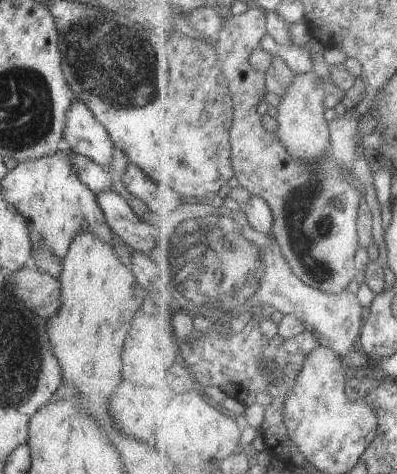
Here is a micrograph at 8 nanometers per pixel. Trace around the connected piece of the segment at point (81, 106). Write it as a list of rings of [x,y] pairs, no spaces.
[[[75,100],[69,106],[62,134],[76,154],[92,159],[104,168],[110,167],[115,149],[112,139],[81,100]]]

